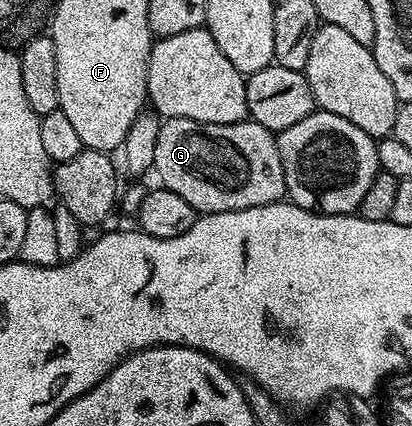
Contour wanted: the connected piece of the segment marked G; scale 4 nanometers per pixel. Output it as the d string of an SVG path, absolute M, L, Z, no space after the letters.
M164 118L157 133L157 149L154 174L159 174L158 182L173 193L185 197L197 213L212 211L240 211L261 205L280 202L287 194L285 169L276 136L269 129L250 121L213 125L198 123L192 119Z

